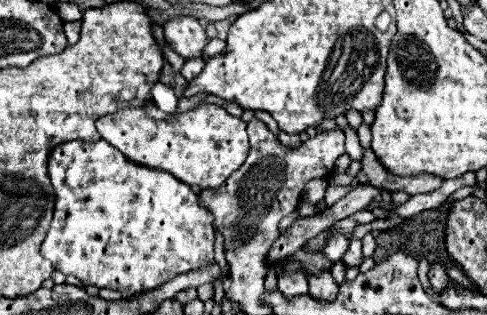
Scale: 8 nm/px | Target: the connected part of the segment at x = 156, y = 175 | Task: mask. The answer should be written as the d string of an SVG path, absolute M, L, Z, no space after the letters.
M105 140L59 144L49 156L47 170L55 190L55 214L41 244L41 254L65 276L75 276L85 286L93 284L97 288L119 290L123 298L131 298L143 290L161 286L181 272L215 262L213 218L199 206L193 188L181 184L169 172L133 164Z

